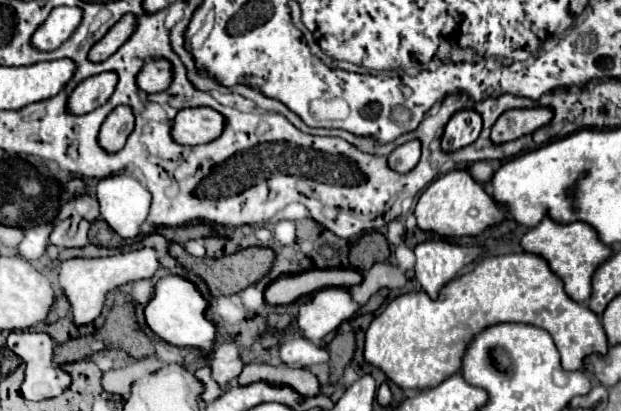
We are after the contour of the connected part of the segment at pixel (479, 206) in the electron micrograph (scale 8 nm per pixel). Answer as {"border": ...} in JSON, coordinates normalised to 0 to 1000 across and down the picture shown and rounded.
{"border":[[[728,414],[699,443],[676,472],[667,526],[673,540],[676,560],[702,564],[715,579],[731,579],[731,574],[770,574],[776,569],[786,550],[802,545],[812,530],[812,506],[802,501],[789,472],[779,467],[779,457],[747,414]]]}

